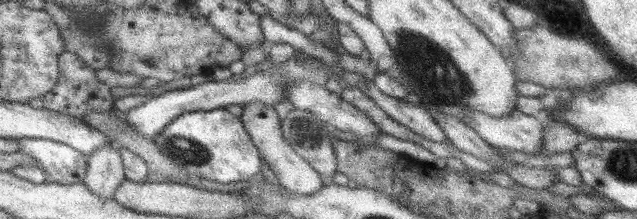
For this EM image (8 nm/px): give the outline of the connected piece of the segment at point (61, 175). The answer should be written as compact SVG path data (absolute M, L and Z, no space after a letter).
M22 138L16 140L18 143L18 151L36 159L44 170L48 172L48 176L52 182L60 185L68 185L75 183L82 183L82 178L86 174L87 158L74 148L53 142L52 140L45 140L40 138Z

